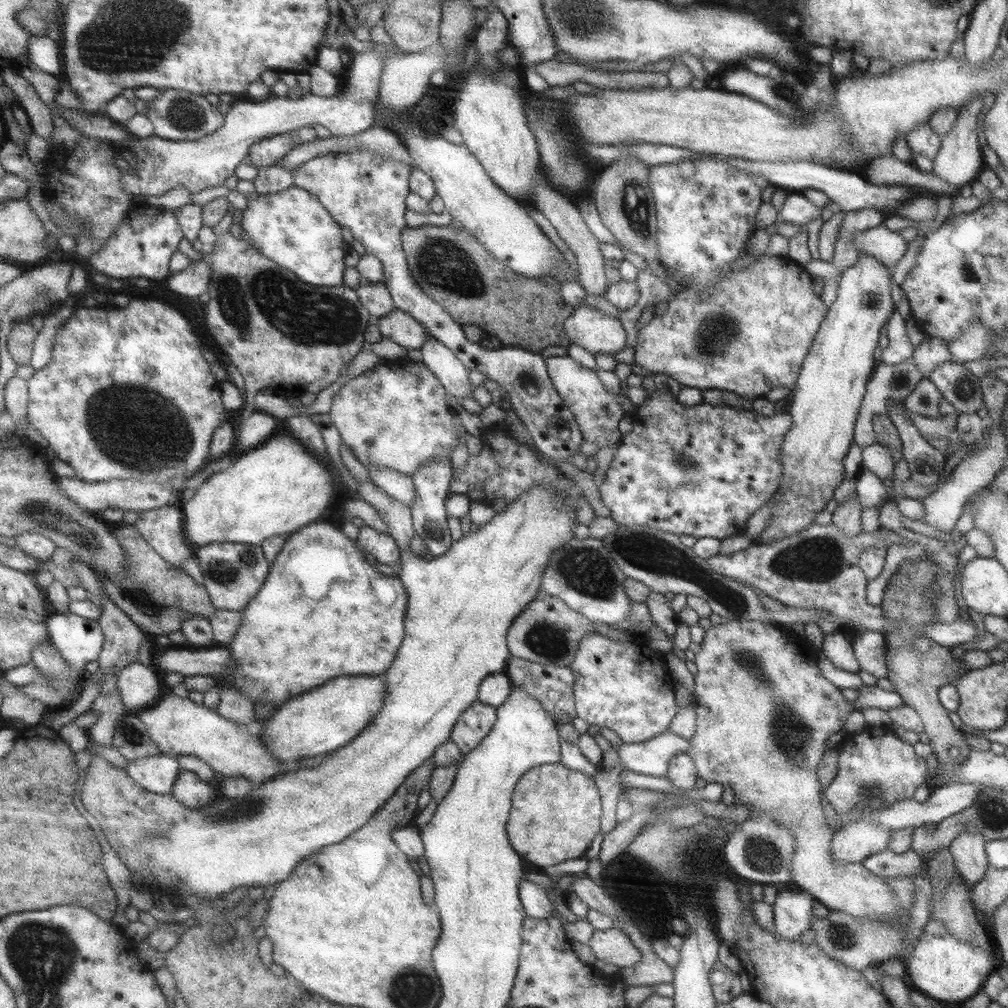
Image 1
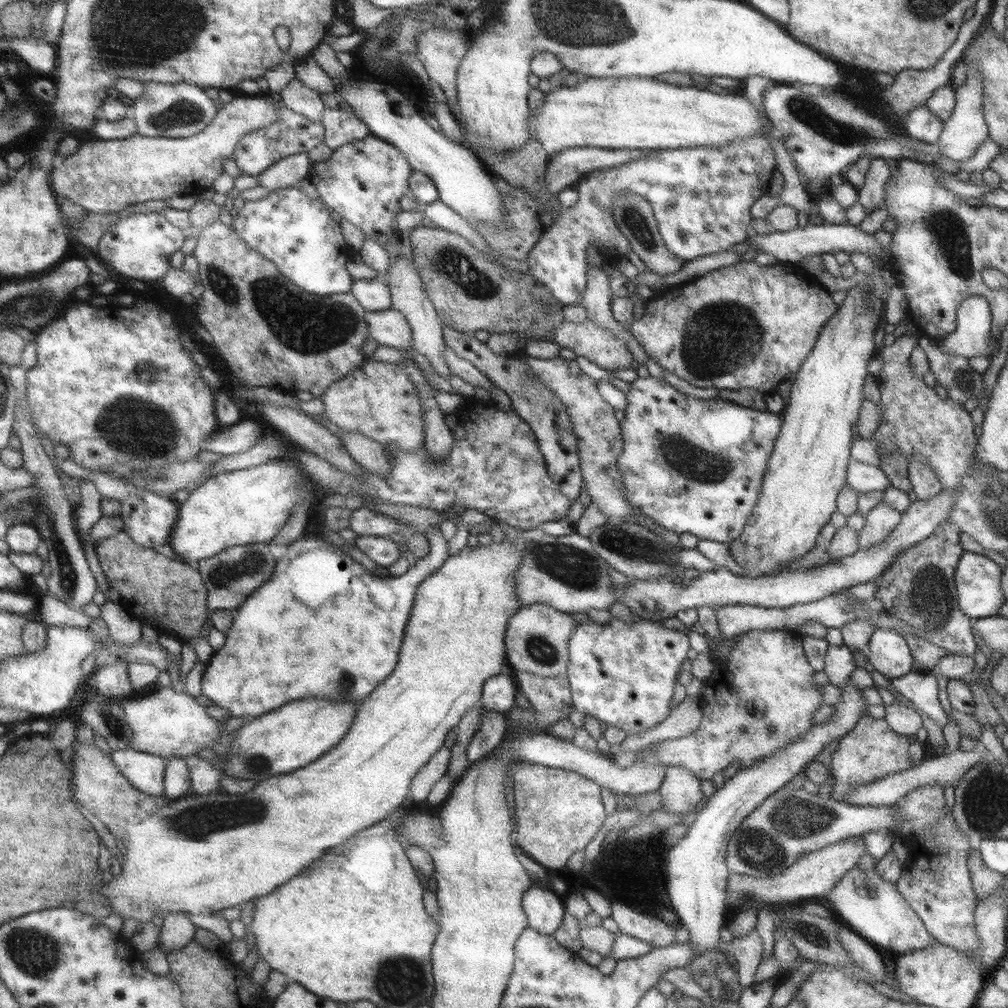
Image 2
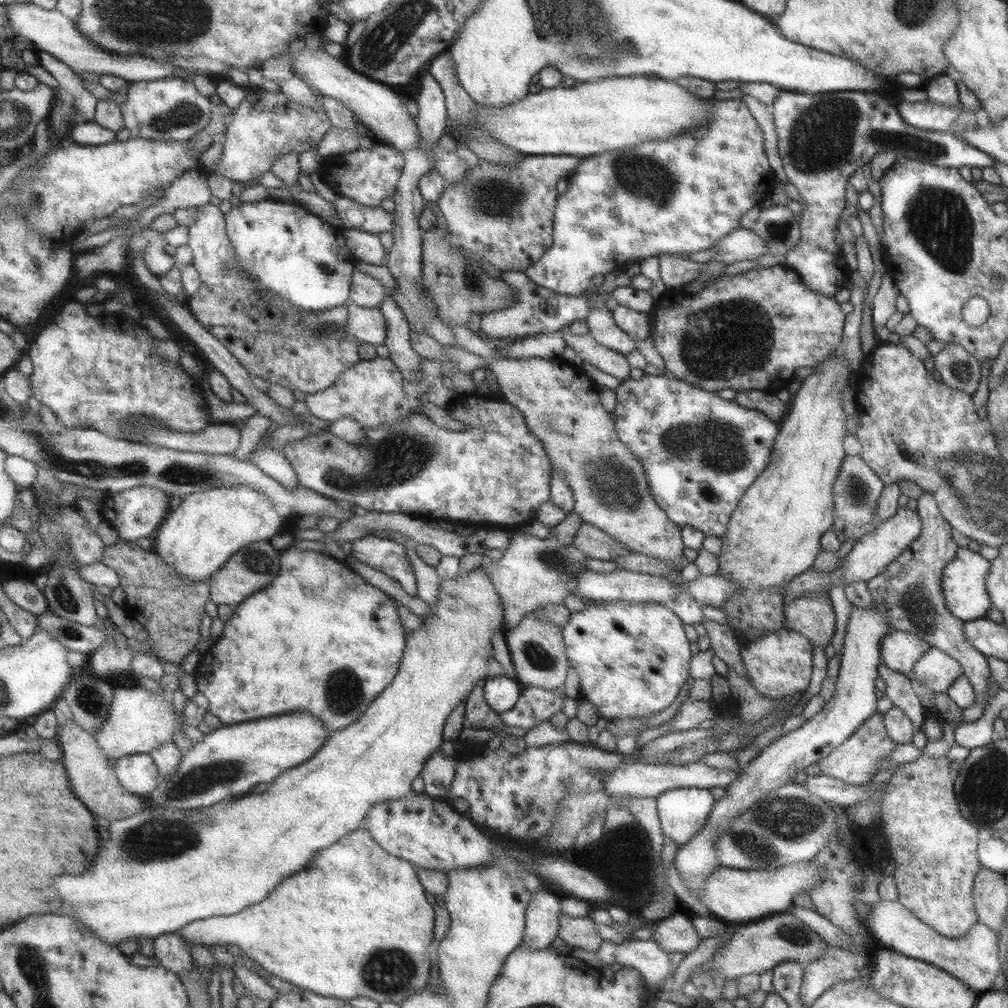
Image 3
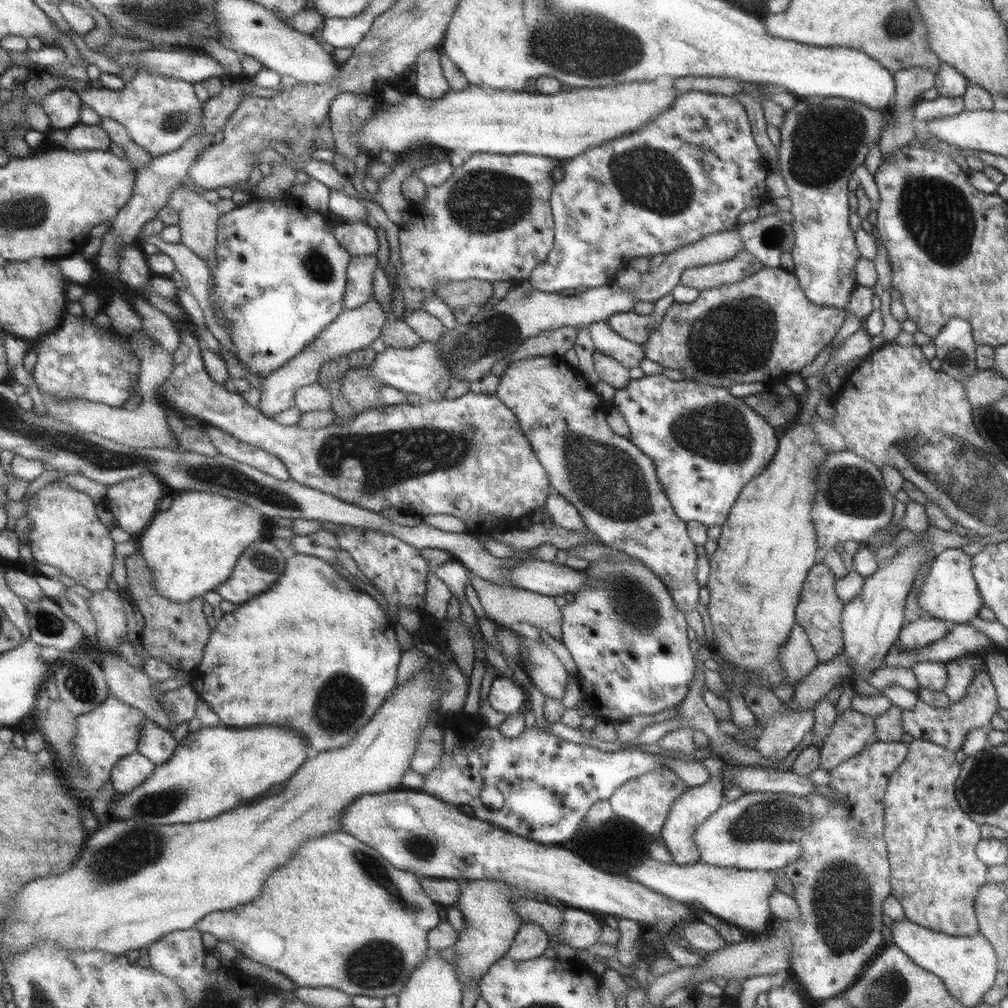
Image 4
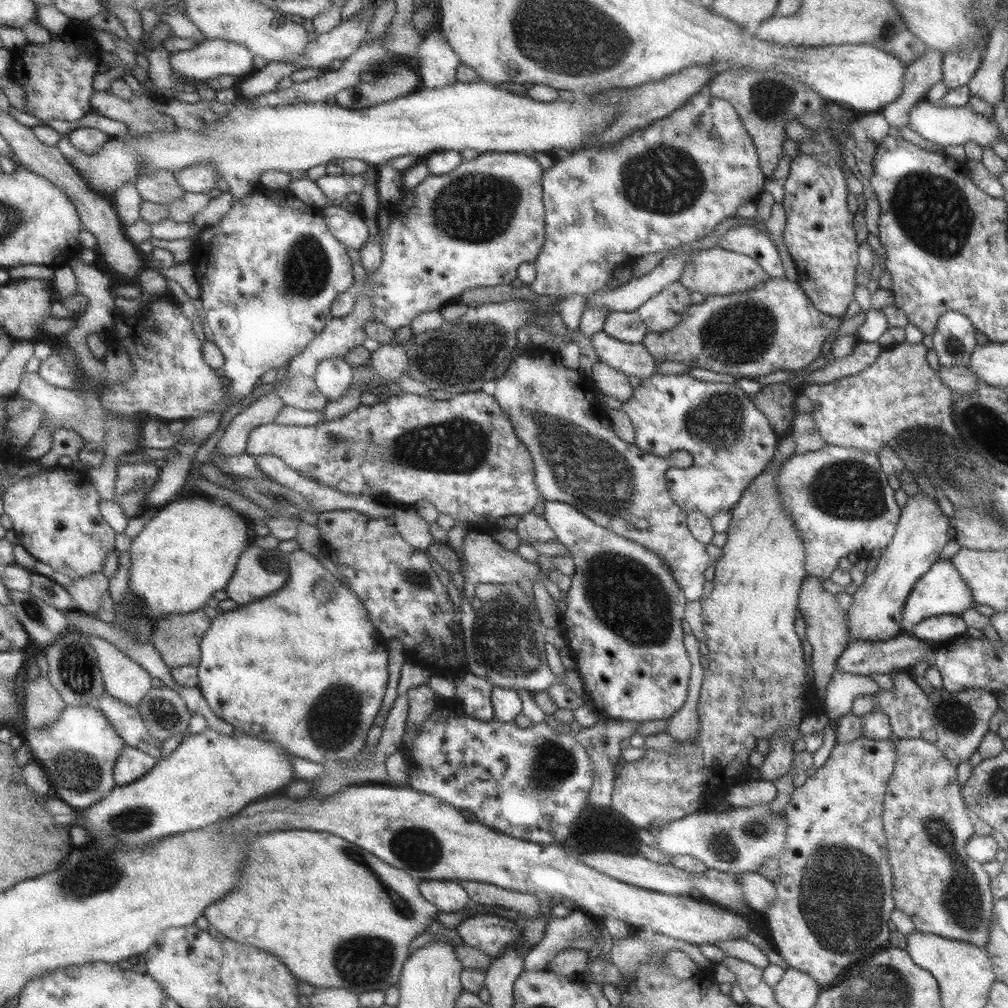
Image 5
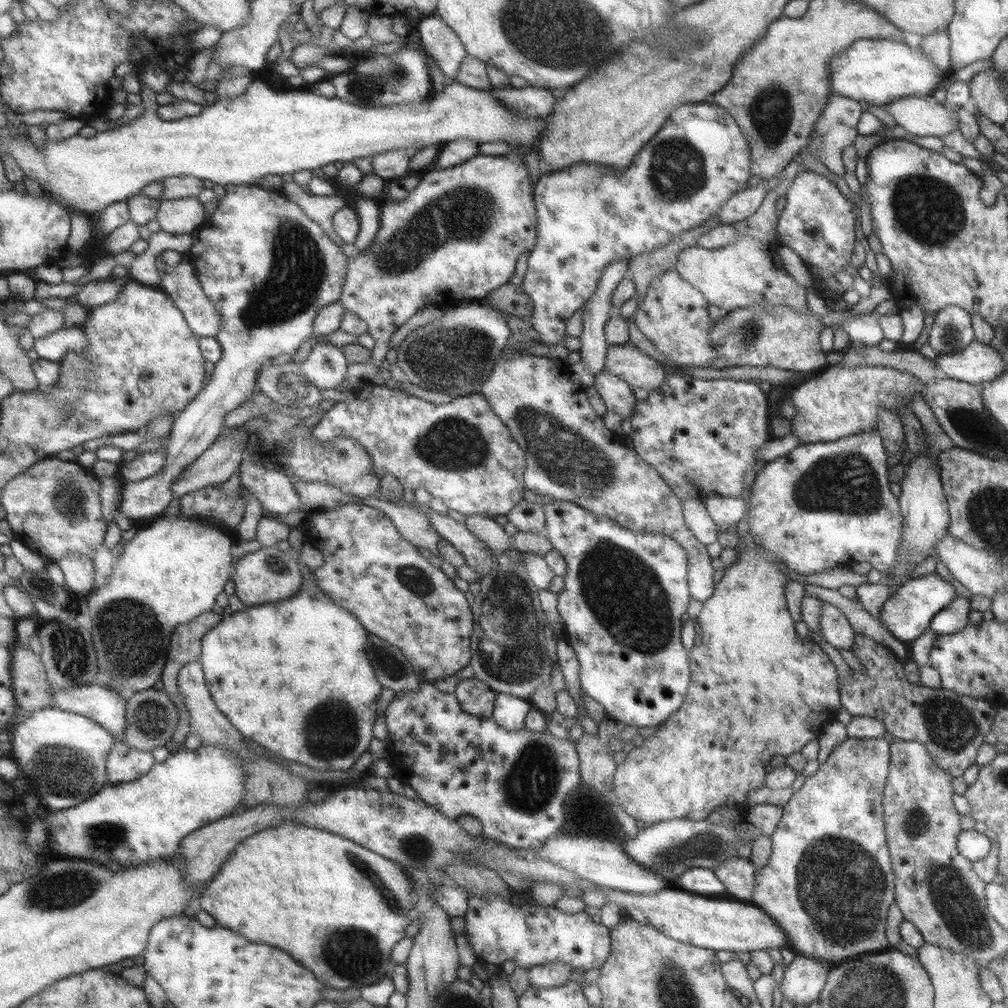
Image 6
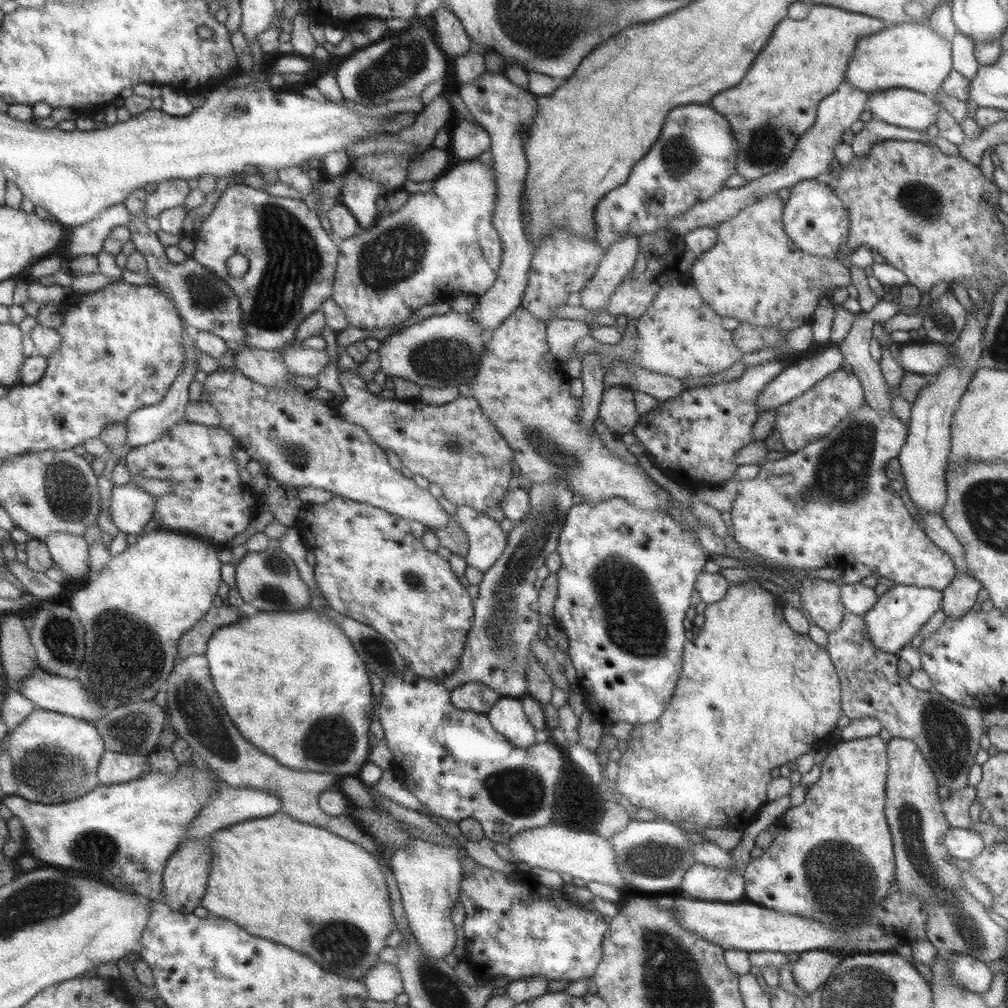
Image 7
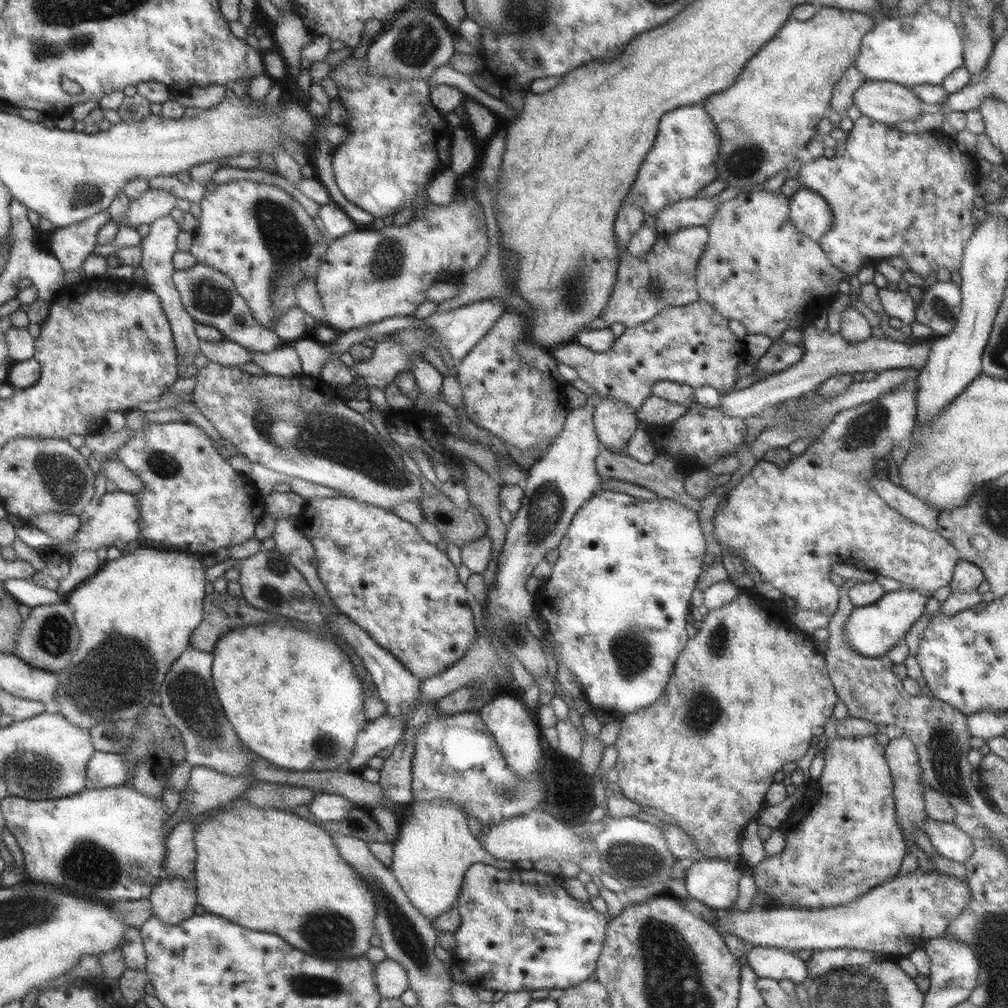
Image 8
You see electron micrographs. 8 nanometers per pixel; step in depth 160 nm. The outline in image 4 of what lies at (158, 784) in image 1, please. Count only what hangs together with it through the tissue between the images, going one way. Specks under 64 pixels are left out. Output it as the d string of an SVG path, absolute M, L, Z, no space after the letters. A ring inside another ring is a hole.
M140 751L121 760L113 768L113 782L118 793L134 792L148 782L159 767L151 758Z

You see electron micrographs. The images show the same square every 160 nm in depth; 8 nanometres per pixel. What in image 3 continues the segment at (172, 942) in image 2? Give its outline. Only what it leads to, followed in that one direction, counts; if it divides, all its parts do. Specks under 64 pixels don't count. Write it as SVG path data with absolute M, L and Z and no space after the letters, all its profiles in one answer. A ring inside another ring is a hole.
M360 828L356 831L347 832L346 836L338 839L336 844L328 848L319 850L300 872L294 873L285 878L270 894L268 898L258 904L244 908L243 911L237 912L230 916L212 916L207 919L195 920L187 927L181 928L181 935L192 944L204 944L212 946L213 944L239 946L242 954L256 960L259 966L262 966L268 973L275 974L290 984L300 989L308 990L325 997L338 997L344 1002L358 996L367 996L376 1000L376 1002L395 1002L401 1004L411 994L423 990L428 985L430 977L430 944L434 942L434 924L435 912L433 905L426 899L426 890L419 881L416 866L407 860L394 856L385 851L370 831L366 828Z

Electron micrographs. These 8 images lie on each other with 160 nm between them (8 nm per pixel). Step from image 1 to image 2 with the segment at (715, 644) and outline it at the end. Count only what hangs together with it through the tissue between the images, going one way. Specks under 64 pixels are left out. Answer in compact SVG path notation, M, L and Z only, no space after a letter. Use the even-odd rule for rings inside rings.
M749 630L748 632L738 635L738 640L735 641L734 646L730 650L726 657L713 657L713 674L704 681L704 690L700 695L700 703L703 709L703 719L700 721L699 727L688 736L684 738L678 738L676 740L665 740L664 742L658 742L650 745L651 751L661 760L661 764L667 766L683 766L690 772L693 772L700 780L712 780L714 774L723 772L732 766L734 762L738 762L740 769L746 766L752 766L759 760L764 760L775 753L775 750L780 750L801 738L806 736L806 733L815 725L814 712L822 706L822 687L817 686L814 682L815 671L814 668L808 663L806 655L804 655L804 649L802 648L803 635L797 631L792 630L772 630L772 631L759 631ZM854 867L849 870L841 879L838 879L830 892L825 897L834 905L839 919L843 918L852 926L851 930L863 936L865 939L878 946L878 948L889 948L896 954L911 953L921 948L928 948L937 940L926 930L923 920L914 912L908 901L900 894L896 883L884 880L876 869L860 869Z

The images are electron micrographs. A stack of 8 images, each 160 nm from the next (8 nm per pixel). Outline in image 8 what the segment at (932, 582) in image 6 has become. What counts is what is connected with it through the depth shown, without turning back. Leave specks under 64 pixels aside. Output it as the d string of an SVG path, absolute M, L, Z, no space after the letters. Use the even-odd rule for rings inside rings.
M898 590L888 592L880 597L880 600L862 607L854 607L852 615L848 617L845 633L849 643L861 655L869 657L884 656L894 648L905 634L924 615L926 603L931 596L916 592L916 590Z

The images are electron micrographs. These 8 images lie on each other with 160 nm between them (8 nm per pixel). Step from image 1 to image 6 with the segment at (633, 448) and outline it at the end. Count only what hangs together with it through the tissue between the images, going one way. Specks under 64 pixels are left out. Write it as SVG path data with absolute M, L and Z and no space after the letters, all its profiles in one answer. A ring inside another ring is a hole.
M666 374L664 382L662 382L659 387L653 388L644 400L636 401L632 414L629 417L633 426L631 437L635 451L648 464L651 464L658 470L660 476L668 483L672 492L681 499L681 501L693 498L694 500L700 500L705 503L707 498L713 494L738 498L744 493L744 476L746 476L746 472L754 469L756 466L759 446L763 446L763 444L773 438L771 434L768 399L766 398L766 393L760 389L759 384L760 381L756 379L748 381L730 380L728 378L705 380L687 374Z

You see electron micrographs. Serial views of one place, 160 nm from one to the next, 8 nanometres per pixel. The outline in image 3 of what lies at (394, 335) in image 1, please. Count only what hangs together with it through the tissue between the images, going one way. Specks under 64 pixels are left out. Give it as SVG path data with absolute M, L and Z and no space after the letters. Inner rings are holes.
M348 302L349 319L345 330L360 343L384 344L387 337L387 324L380 307L363 307Z

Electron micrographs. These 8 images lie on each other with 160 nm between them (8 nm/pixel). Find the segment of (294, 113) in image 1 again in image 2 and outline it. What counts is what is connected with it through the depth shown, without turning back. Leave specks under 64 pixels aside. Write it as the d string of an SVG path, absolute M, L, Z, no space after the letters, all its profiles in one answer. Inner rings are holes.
M247 96L235 98L225 104L218 111L212 124L199 134L191 138L169 138L164 136L150 137L138 134L132 138L123 140L92 140L82 144L76 154L70 155L59 161L59 165L53 172L53 187L62 208L68 208L68 202L72 207L80 210L86 208L90 212L98 214L118 213L130 204L142 204L150 200L168 200L178 194L193 195L203 188L213 186L213 182L224 172L224 162L233 158L236 145L240 139L260 129L266 129L272 125L278 116L278 96L271 98L256 98ZM345 106L324 110L322 124L325 127L325 141L323 144L332 150L363 140L371 135L368 126Z

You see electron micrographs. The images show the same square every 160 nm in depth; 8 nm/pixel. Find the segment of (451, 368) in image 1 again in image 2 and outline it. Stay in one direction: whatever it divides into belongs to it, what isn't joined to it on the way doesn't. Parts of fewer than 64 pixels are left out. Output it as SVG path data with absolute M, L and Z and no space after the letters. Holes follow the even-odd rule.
M405 256L392 259L389 279L386 284L391 288L391 299L393 302L391 308L400 311L409 320L412 329L413 349L426 356L430 368L433 366L433 370L444 380L448 381L453 372L444 358L444 324L437 315L433 302L427 297L422 279L414 266L413 259L410 260Z

